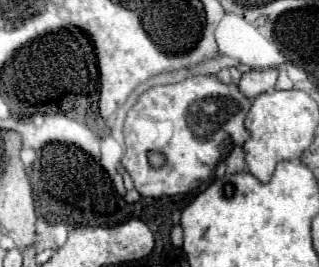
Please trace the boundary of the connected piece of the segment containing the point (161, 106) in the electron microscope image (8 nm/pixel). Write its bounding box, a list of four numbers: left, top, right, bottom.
[123,74,251,198]

